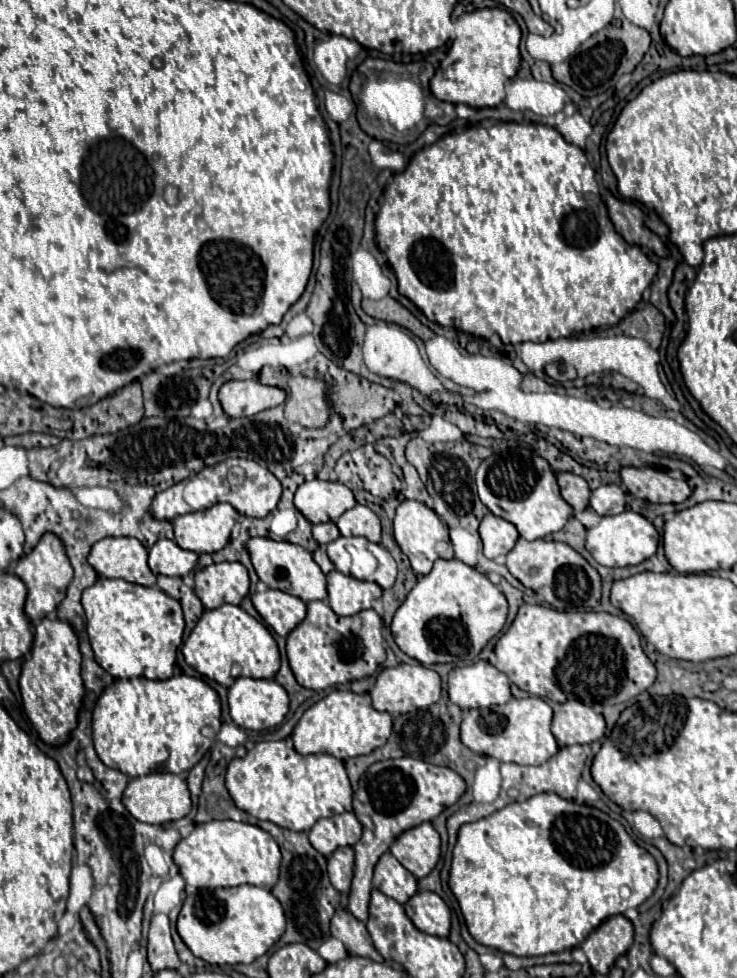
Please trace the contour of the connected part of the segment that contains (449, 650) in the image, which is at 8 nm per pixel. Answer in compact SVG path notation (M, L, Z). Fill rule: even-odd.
M437 560L427 576L419 576L415 588L397 608L391 632L395 644L425 666L437 662L473 662L483 646L501 632L507 620L507 600L481 572L459 560Z

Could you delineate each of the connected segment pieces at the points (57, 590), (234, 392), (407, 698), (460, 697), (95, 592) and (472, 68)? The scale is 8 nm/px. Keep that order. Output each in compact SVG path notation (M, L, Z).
M45 534L39 544L31 550L31 554L23 556L15 570L13 570L27 586L27 600L25 600L25 614L31 622L39 622L43 620L45 616L51 616L59 602L65 598L65 592L67 592L67 586L73 578L73 568L67 560L67 554L65 554L65 548L63 544L59 544L59 540L55 540L55 536L51 534Z
M229 380L219 390L219 402L229 418L243 418L283 404L285 390L263 386L259 380Z
M399 664L397 668L383 668L375 680L375 686L369 690L369 698L375 710L389 712L392 717L397 717L405 712L415 712L419 708L427 708L435 704L441 696L441 678L435 670L429 670L421 664L409 666Z
M487 660L453 668L447 680L449 700L463 710L505 704L511 698L509 678Z
M97 578L97 582L87 588L83 592L83 608L85 608L85 616L87 616L87 634L89 634L89 642L93 646L93 652L95 652L95 662L107 670L113 678L131 678L131 676L145 676L149 680L167 680L173 676L173 666L175 666L175 656L177 651L183 643L183 628L185 628L185 622L183 622L183 611L181 605L177 600L173 600L171 596L167 596L163 590L159 590L157 586L139 586L139 584L131 584L127 580L121 580L121 578Z
M481 8L461 14L455 22L455 40L429 82L433 96L471 108L499 106L505 96L505 82L519 70L519 42L519 24L503 8Z

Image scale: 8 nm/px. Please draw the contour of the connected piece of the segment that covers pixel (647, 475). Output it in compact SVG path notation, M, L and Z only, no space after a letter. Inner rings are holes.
M649 466L643 468L621 468L621 484L635 498L659 504L677 504L691 496L685 480L673 480L663 470Z

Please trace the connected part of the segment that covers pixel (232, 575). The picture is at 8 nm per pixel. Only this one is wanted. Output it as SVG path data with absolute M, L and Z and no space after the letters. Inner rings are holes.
M219 562L195 572L195 594L207 610L223 602L241 604L249 592L249 574L239 562Z

